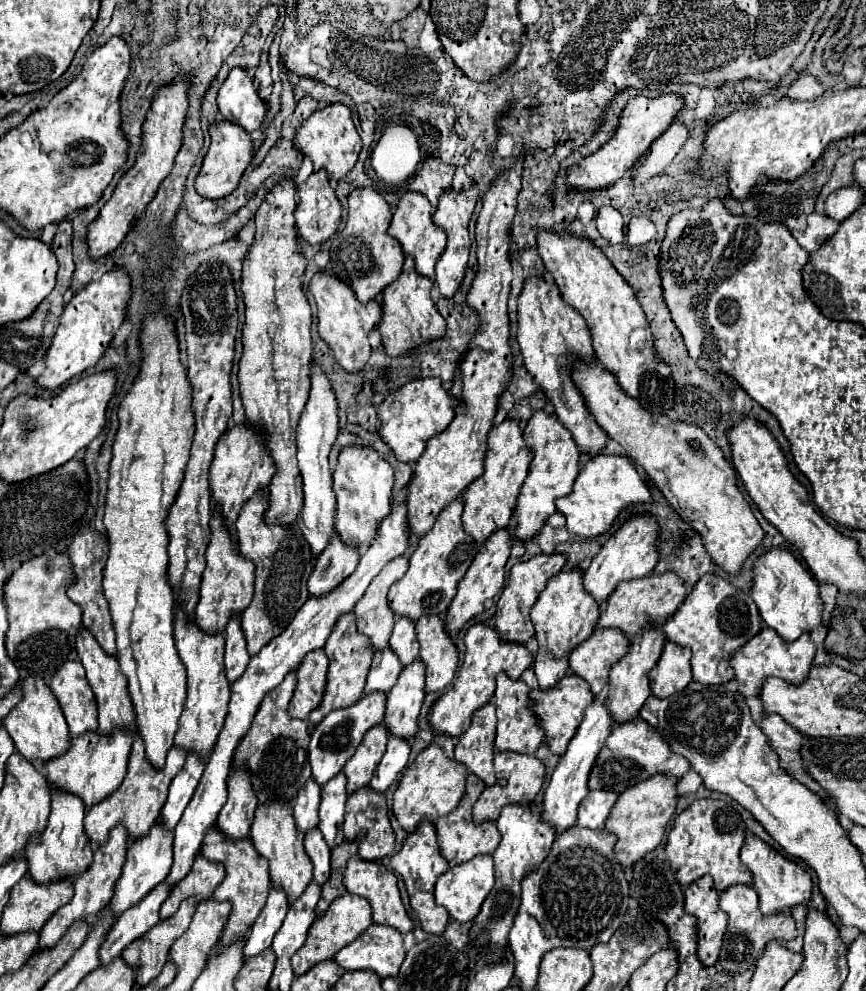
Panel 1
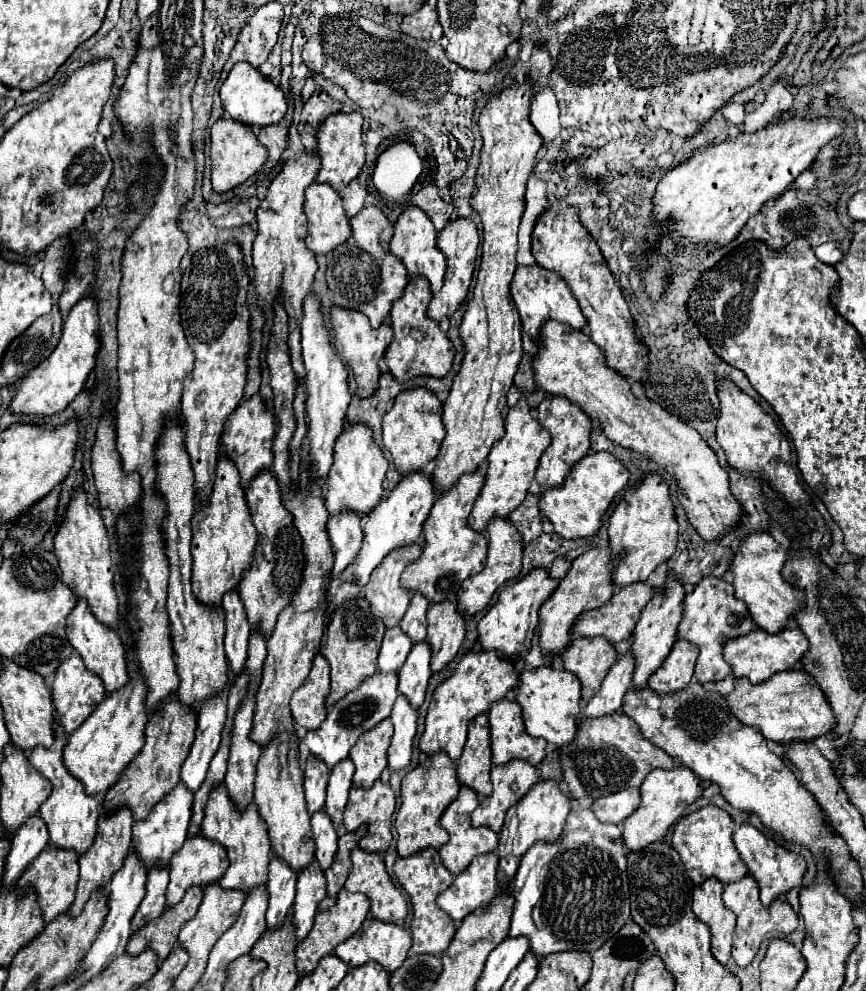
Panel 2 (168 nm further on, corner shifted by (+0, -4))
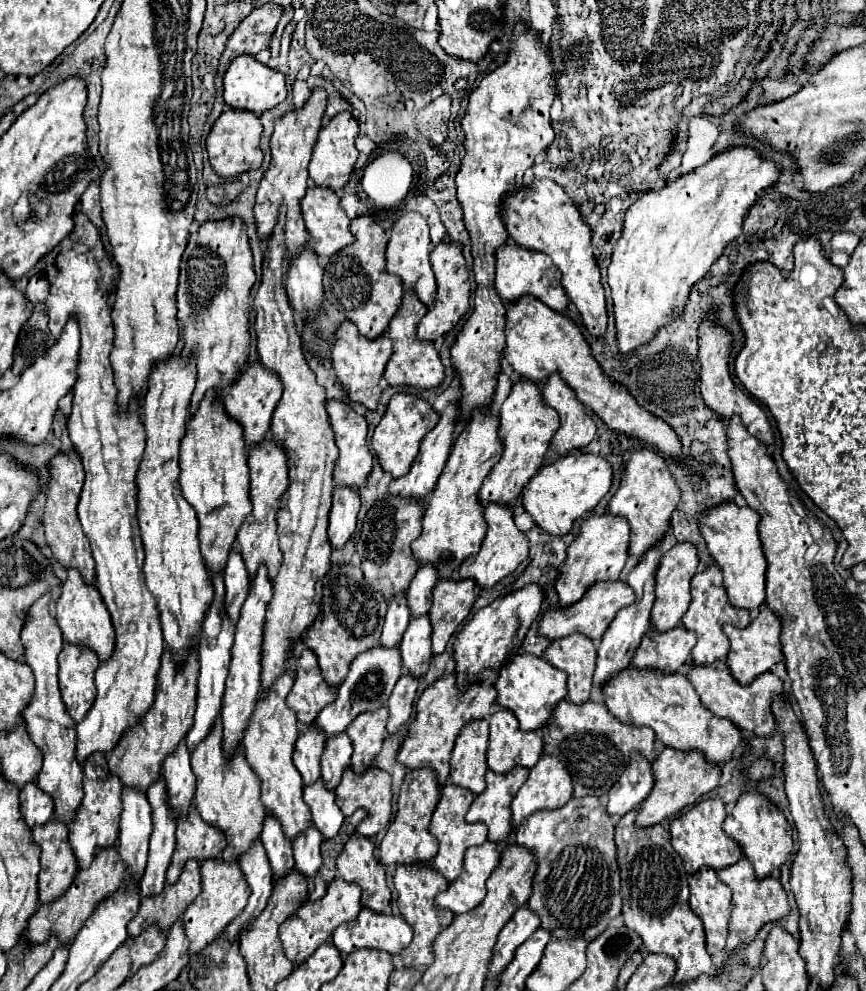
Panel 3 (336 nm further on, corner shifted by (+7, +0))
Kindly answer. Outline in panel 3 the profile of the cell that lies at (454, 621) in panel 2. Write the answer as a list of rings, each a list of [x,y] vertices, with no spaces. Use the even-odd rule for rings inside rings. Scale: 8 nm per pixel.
[[[441,580],[433,588],[433,606],[429,610],[433,654],[443,654],[457,626],[467,618],[475,602],[473,580]]]

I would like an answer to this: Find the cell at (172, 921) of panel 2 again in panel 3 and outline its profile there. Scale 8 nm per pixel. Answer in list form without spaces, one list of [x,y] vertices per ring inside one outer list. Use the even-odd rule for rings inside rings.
[[[189,860],[179,876],[177,884],[165,886],[165,890],[157,896],[143,898],[137,916],[127,924],[129,938],[139,936],[145,928],[157,926],[161,932],[169,930],[177,918],[189,908],[189,904],[201,892],[201,872],[199,862]]]

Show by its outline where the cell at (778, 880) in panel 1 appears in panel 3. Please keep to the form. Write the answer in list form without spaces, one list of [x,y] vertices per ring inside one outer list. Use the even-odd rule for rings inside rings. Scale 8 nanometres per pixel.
[[[753,790],[741,794],[733,812],[725,820],[723,830],[729,838],[733,838],[741,846],[745,858],[755,868],[757,880],[765,880],[765,878],[777,874],[793,852],[793,832],[791,832],[787,818],[765,796],[761,796]]]

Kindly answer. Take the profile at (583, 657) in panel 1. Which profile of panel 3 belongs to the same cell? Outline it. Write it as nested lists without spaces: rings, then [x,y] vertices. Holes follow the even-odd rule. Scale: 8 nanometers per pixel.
[[[583,634],[555,638],[545,650],[545,658],[559,670],[567,672],[567,690],[573,704],[583,704],[591,694],[591,680],[595,670],[595,646]]]

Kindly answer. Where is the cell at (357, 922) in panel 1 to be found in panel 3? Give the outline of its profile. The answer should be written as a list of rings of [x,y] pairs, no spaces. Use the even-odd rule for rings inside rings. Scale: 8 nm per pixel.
[[[335,878],[329,888],[327,894],[321,900],[307,900],[281,928],[281,942],[283,942],[283,950],[285,956],[299,966],[303,960],[307,960],[321,944],[331,942],[331,934],[335,932],[335,928],[339,924],[351,922],[357,914],[361,912],[361,888],[357,884],[345,882],[341,878]]]

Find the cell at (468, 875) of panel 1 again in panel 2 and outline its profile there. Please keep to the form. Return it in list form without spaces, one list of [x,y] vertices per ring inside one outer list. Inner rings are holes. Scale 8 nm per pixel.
[[[476,856],[470,866],[454,878],[452,886],[438,896],[438,906],[450,914],[454,922],[462,922],[476,908],[484,908],[498,892],[498,856]]]

